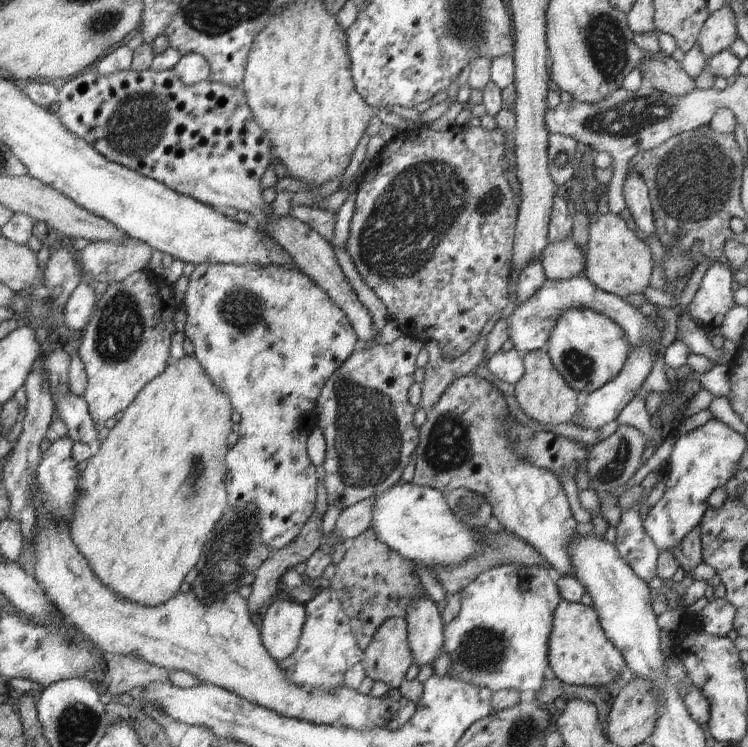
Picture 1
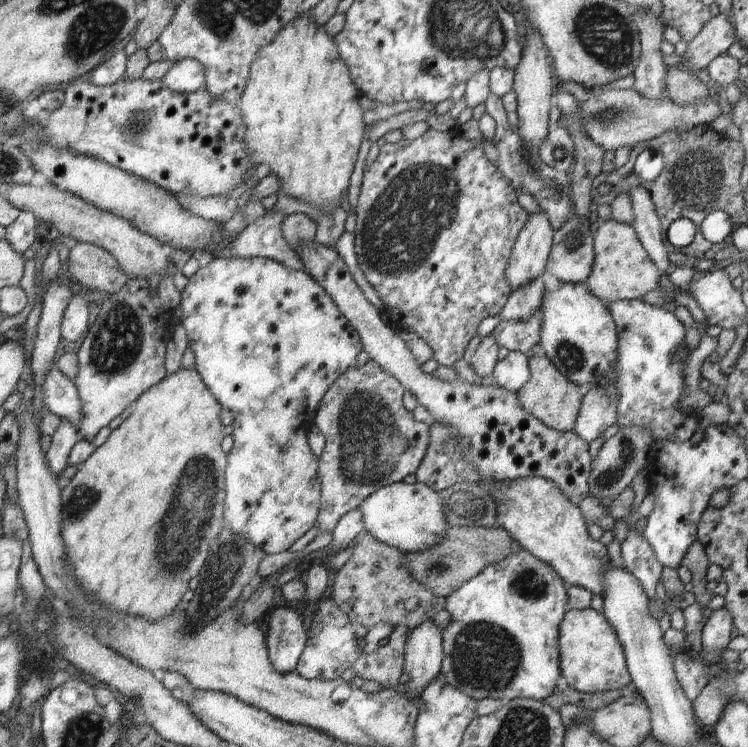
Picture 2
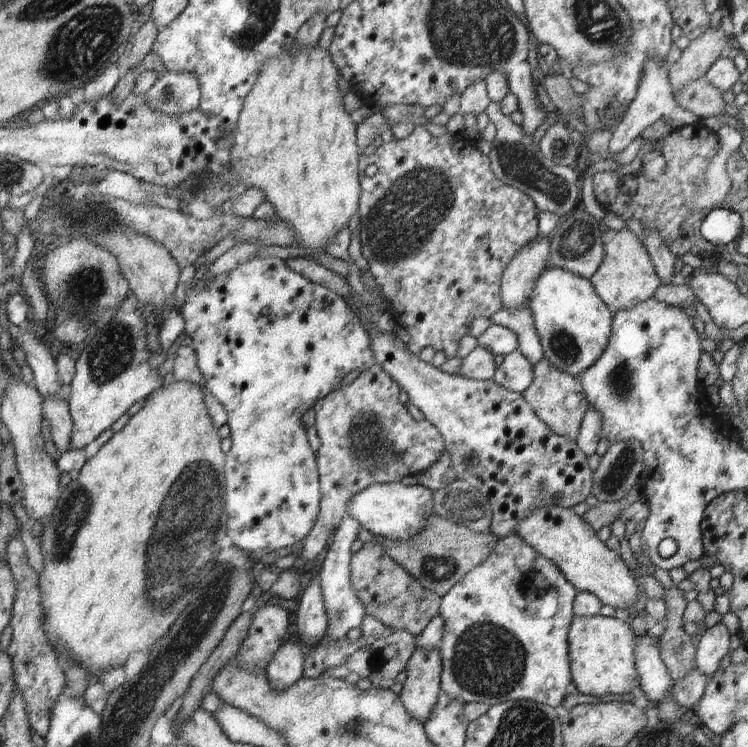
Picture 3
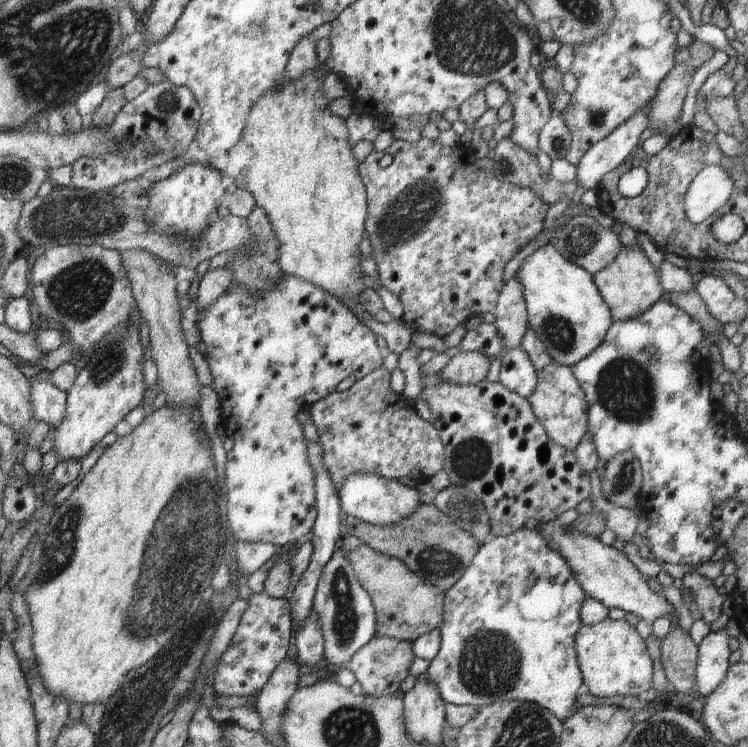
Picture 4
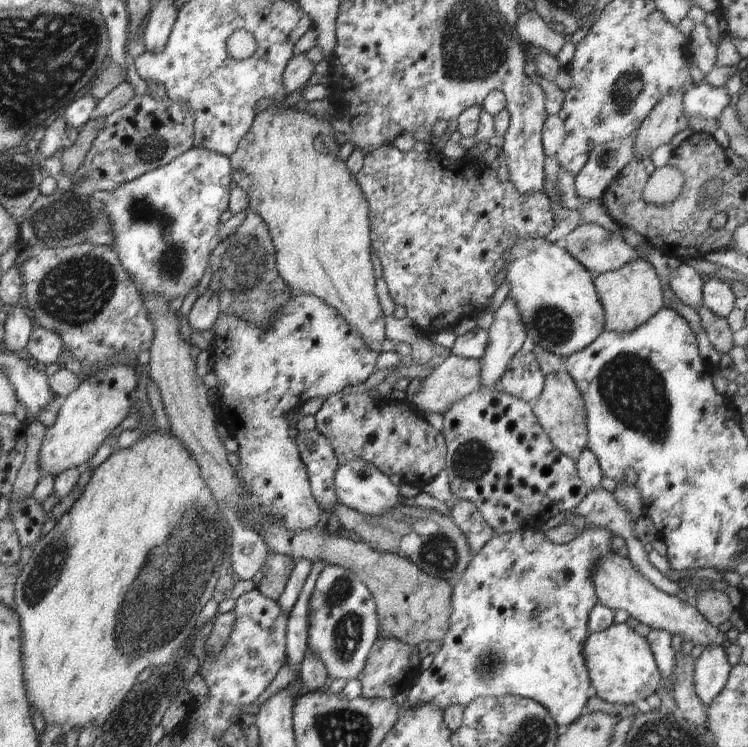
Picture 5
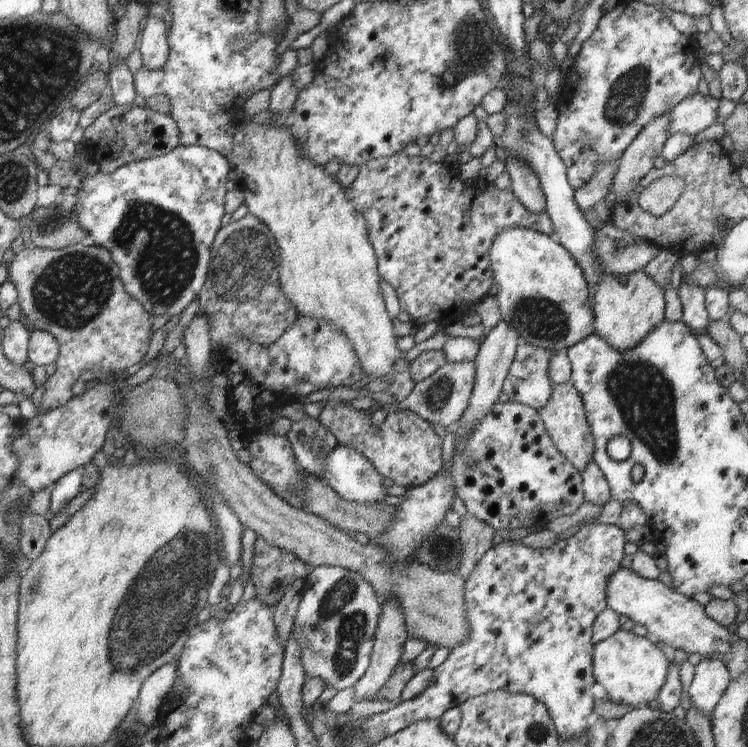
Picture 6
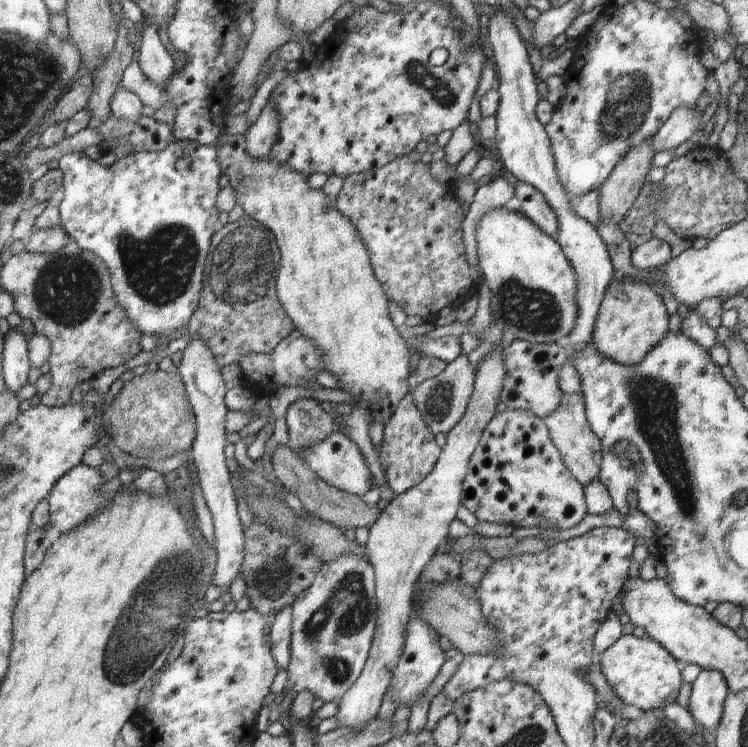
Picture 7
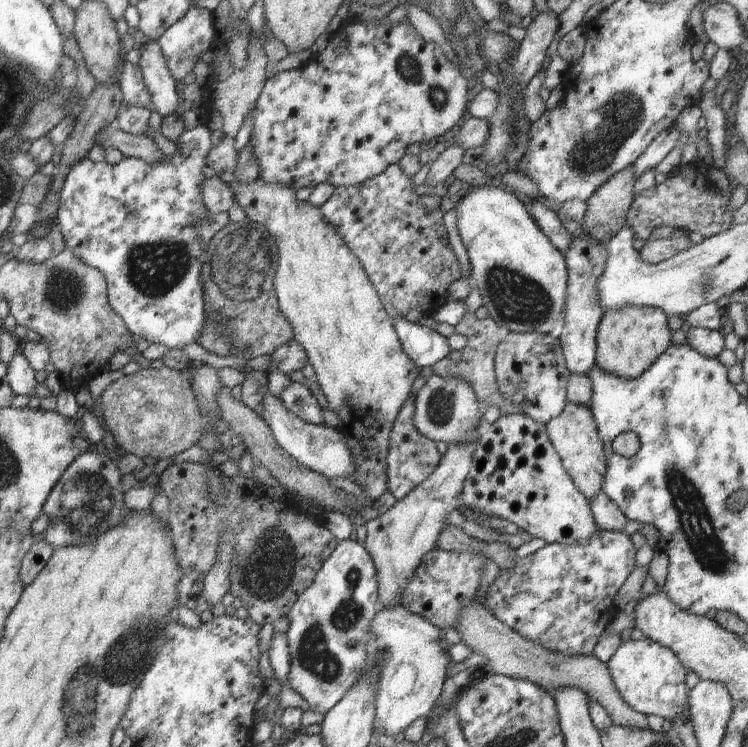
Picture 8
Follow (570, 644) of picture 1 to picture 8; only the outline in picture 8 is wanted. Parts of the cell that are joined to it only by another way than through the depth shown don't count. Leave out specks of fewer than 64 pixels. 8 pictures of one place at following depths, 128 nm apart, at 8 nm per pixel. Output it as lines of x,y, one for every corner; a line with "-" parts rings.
648,637
643,640
628,639
616,649
606,666
620,696
632,710
646,716
662,716
670,721
675,716
687,716
682,711
690,692
686,687
687,670
669,648

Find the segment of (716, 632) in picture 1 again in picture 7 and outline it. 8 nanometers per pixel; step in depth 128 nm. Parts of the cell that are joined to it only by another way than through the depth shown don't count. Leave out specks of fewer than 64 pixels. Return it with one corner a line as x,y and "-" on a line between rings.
704,670
692,683
688,711
703,728
712,728
720,722
726,695
730,692
721,672

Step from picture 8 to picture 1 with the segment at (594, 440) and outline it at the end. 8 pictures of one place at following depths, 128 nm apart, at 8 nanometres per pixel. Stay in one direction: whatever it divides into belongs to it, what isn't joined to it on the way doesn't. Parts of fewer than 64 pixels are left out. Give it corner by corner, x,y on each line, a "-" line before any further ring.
545,348
530,351
523,357
524,374
515,384
515,396
520,408
542,424
564,424
574,421
578,411
576,391
560,376

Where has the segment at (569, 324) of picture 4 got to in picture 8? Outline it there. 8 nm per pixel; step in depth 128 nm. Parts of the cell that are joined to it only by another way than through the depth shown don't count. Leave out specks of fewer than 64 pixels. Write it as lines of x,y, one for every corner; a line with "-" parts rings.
497,182
490,186
472,187
472,192
464,196
454,208
458,210
458,230
469,255
469,262
471,264
470,279
482,295
483,306
488,310
490,320
494,321
498,327
502,326
502,328
515,333
550,334
550,331
554,328
554,324
559,319
564,318
565,296
568,288
567,264
565,263
564,255
548,240
548,237
540,230
540,227
536,224
532,216
530,216
524,204
516,198
511,189
507,189

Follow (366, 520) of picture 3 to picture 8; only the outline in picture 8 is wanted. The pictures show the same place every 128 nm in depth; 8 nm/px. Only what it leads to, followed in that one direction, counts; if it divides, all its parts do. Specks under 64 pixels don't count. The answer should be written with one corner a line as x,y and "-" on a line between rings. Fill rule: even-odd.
270,392
260,395
264,411
262,418
272,431
274,440
300,464
329,478
350,478
356,470
355,460
345,443
345,436
336,428
325,424
305,423
294,413
288,412
284,403
-
265,395
265,396
264,396
-
264,396
263,402
261,397

